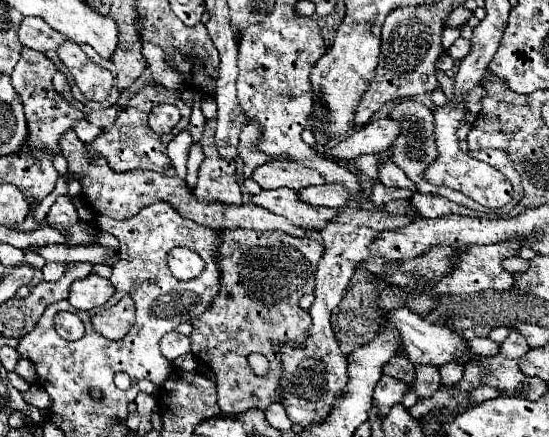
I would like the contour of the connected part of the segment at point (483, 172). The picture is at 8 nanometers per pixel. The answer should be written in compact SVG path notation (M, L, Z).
M450 101L448 107L434 109L434 119L436 119L436 145L438 145L438 153L440 155L426 169L424 177L432 185L444 185L444 187L450 187L450 189L456 189L456 191L464 193L466 197L474 199L482 207L488 207L488 209L504 207L512 199L512 185L496 169L492 169L488 163L482 163L482 161L476 161L476 159L468 157L458 147L456 129L464 121L464 113L466 113L466 107L462 103L454 103L454 101Z

